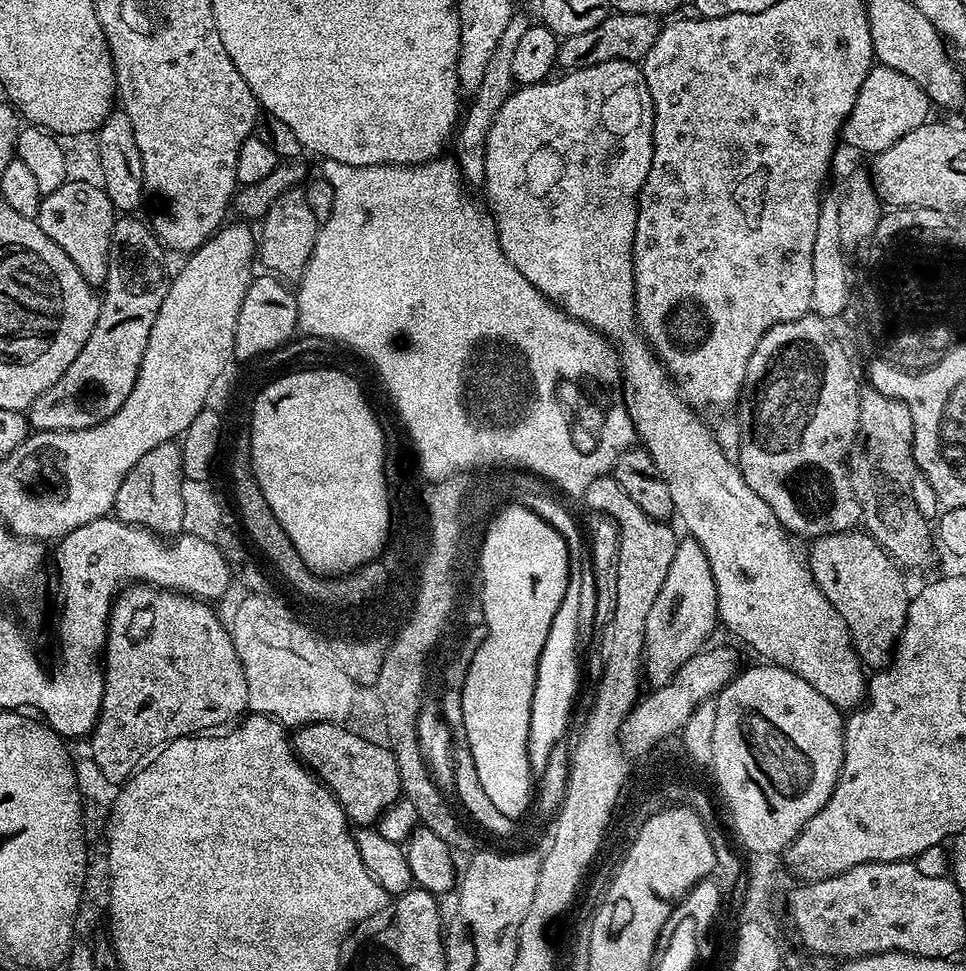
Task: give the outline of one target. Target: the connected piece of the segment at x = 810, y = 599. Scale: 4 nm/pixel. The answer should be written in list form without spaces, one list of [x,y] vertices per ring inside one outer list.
[[[611,60],[610,62],[598,62],[594,66],[585,68],[573,68],[565,71],[561,76],[564,76],[561,80],[552,78],[547,82],[517,87],[512,95],[506,98],[506,102],[502,102],[502,110],[498,110],[498,114],[490,126],[488,141],[484,143],[486,174],[482,191],[488,195],[486,208],[496,227],[502,254],[506,254],[506,258],[512,263],[514,270],[518,270],[518,274],[522,274],[522,278],[530,281],[546,299],[551,300],[566,315],[573,316],[575,320],[581,320],[596,332],[603,334],[616,349],[620,358],[624,402],[628,405],[628,413],[636,428],[639,443],[652,455],[657,473],[670,486],[670,498],[675,515],[677,517],[680,515],[684,519],[684,524],[688,527],[687,535],[696,540],[698,546],[702,546],[702,550],[710,562],[710,570],[714,574],[716,583],[716,615],[719,623],[723,627],[725,624],[734,635],[740,636],[741,642],[749,644],[760,655],[760,658],[798,674],[798,678],[806,678],[806,682],[810,682],[810,686],[814,686],[814,690],[818,690],[818,694],[822,694],[822,698],[826,698],[836,708],[855,710],[866,699],[866,672],[860,663],[860,655],[852,649],[852,639],[846,630],[846,622],[842,622],[842,614],[838,614],[838,610],[834,610],[834,606],[830,606],[826,594],[822,594],[822,590],[814,582],[812,571],[802,559],[801,553],[799,556],[792,549],[791,542],[793,543],[793,541],[790,539],[789,533],[785,532],[778,522],[778,518],[774,518],[774,510],[770,510],[770,506],[766,506],[766,502],[762,502],[762,498],[758,498],[758,494],[754,494],[754,490],[750,490],[746,478],[740,473],[737,461],[733,457],[731,460],[720,449],[715,434],[696,417],[699,416],[697,409],[681,396],[680,389],[672,381],[672,377],[668,375],[664,365],[656,359],[652,345],[645,340],[636,323],[634,262],[632,261],[634,226],[638,222],[636,206],[640,198],[640,191],[646,182],[646,174],[650,174],[652,165],[652,127],[654,126],[652,99],[650,90],[646,86],[643,67],[630,60]]]

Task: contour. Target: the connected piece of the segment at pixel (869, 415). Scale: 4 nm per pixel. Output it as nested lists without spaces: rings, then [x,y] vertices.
[[[863,383],[859,390],[859,430],[846,463],[851,489],[858,500],[861,525],[865,532],[875,538],[901,567],[926,567],[936,544],[931,525],[916,508],[912,496],[912,482],[918,474],[918,469],[913,457],[913,415],[910,414],[910,408],[901,400],[891,400],[871,384]]]

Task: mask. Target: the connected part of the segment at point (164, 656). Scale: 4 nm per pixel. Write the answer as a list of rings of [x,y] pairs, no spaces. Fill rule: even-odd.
[[[151,584],[127,585],[112,601],[102,657],[102,706],[100,717],[90,733],[91,760],[112,786],[123,785],[149,753],[169,740],[194,736],[215,729],[212,728],[215,724],[227,725],[245,715],[248,708],[246,674],[225,621],[223,624],[212,608],[215,607],[211,603],[198,600],[195,596],[169,592],[167,588],[154,588]]]

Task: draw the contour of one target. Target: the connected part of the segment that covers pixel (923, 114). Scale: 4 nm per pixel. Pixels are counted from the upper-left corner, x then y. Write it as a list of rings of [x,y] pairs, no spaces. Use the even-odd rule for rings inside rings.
[[[874,66],[866,74],[866,82],[862,82],[862,90],[858,90],[858,98],[846,118],[842,129],[843,143],[869,154],[886,151],[900,138],[905,138],[906,134],[930,120],[928,108],[929,98],[916,82],[898,70]]]

